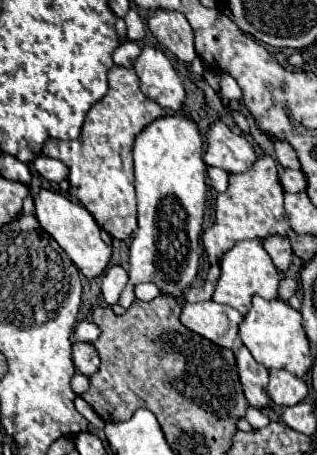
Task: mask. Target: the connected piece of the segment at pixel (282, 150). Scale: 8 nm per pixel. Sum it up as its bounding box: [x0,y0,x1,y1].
[268,135,300,165]

